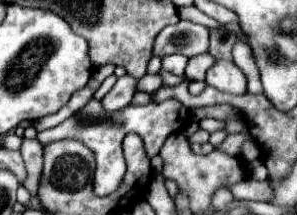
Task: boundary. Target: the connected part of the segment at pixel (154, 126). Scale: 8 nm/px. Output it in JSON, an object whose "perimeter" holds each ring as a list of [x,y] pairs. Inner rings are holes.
{"perimeter":[[[89,99],[83,109],[79,109],[73,117],[65,119],[61,125],[57,125],[53,129],[39,131],[37,139],[43,147],[49,143],[55,143],[55,141],[63,141],[63,139],[75,139],[75,141],[85,143],[97,159],[93,189],[97,195],[107,195],[113,189],[117,189],[117,185],[121,183],[121,177],[125,175],[125,159],[123,159],[123,151],[121,151],[123,137],[127,133],[137,133],[145,143],[147,157],[153,159],[155,155],[159,155],[159,149],[165,143],[165,139],[171,133],[175,133],[175,123],[177,123],[177,131],[185,127],[185,109],[175,99],[167,99],[161,103],[149,103],[149,105],[127,105],[115,113],[105,111],[101,107],[99,99]]]}

